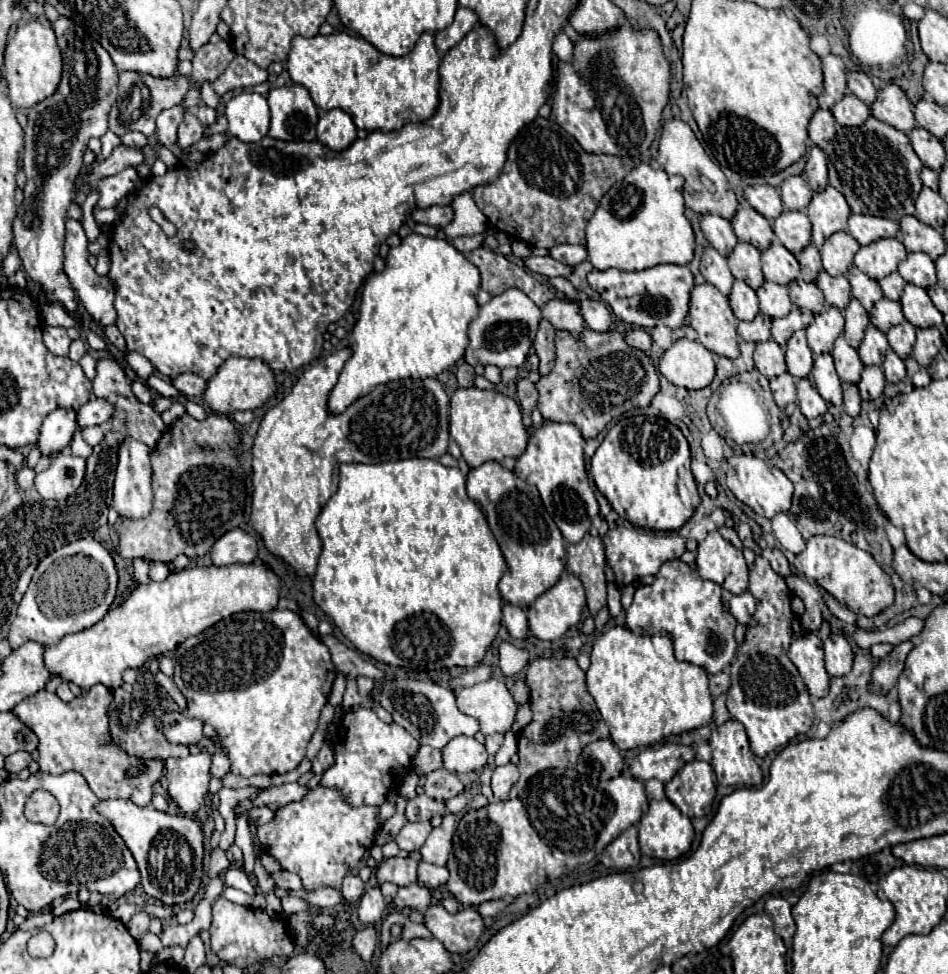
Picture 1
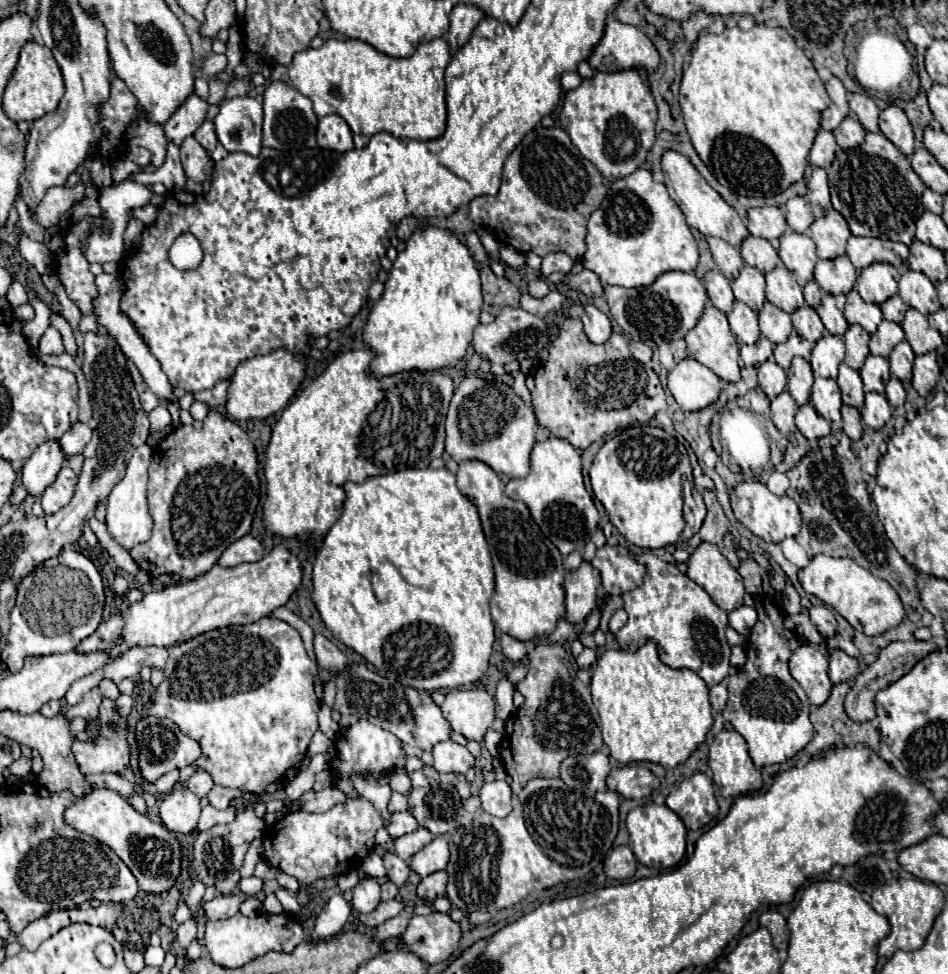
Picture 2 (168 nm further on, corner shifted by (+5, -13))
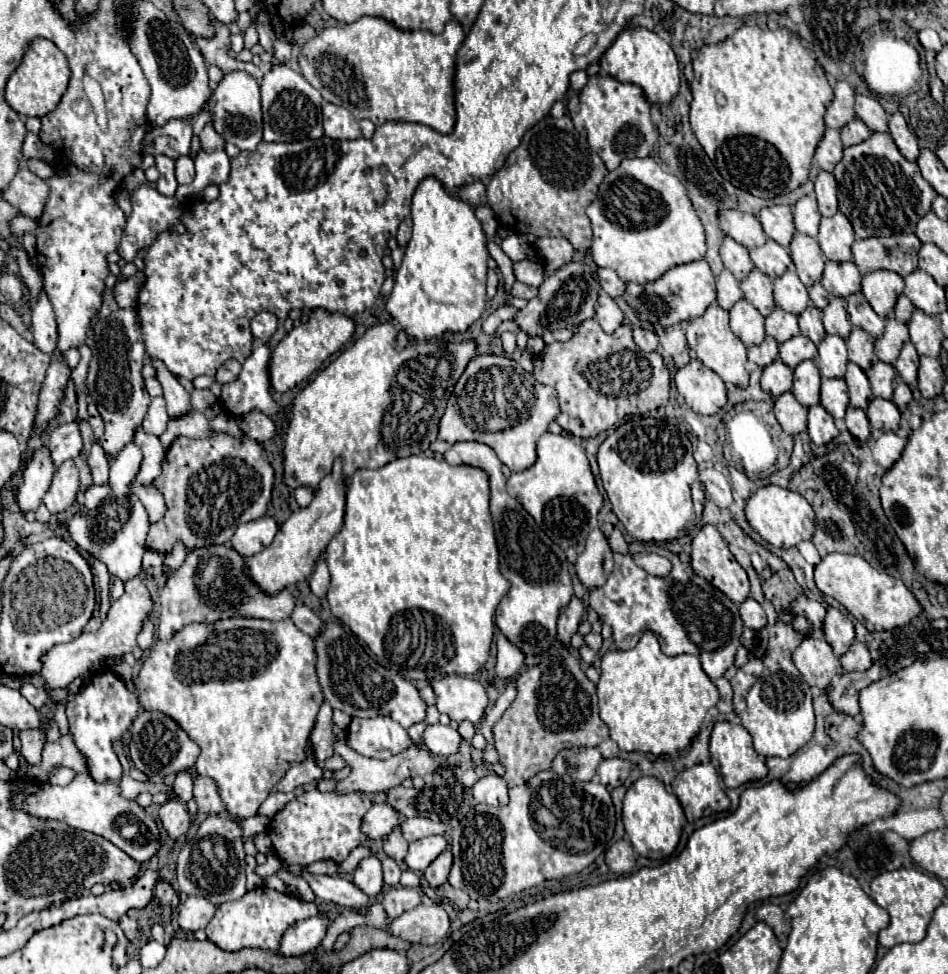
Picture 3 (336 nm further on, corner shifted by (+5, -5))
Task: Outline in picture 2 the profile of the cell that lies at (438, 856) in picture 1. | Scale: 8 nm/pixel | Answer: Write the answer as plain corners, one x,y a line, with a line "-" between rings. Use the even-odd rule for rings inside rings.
436,836
428,846
424,846
410,858
410,868
422,878
432,872
444,870
446,864
448,864
448,844
444,836

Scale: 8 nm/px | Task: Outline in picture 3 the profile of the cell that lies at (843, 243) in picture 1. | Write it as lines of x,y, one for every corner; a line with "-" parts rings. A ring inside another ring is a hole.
826,260
826,268
820,282
832,296
846,298
848,294
854,294
856,290
860,290
860,278
862,276
856,270
854,262

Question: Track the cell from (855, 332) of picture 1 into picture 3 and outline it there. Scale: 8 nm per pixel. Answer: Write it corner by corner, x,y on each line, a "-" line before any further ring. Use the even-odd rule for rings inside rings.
852,328
846,346
848,346
848,360
858,364
862,370
868,370
868,366
874,360
874,336
864,332
862,328

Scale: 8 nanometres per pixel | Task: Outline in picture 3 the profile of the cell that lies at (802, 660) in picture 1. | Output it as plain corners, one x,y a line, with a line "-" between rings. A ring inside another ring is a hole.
804,638
802,644
794,650
792,660
808,686
816,686
820,690
824,690
832,682
840,666
828,642
814,638

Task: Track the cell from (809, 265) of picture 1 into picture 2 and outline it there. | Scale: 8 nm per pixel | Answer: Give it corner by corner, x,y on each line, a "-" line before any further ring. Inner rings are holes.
810,280
810,282
804,286
804,300
806,300
812,308
818,308
818,306
820,306
822,290
820,290
820,286
818,286
814,280

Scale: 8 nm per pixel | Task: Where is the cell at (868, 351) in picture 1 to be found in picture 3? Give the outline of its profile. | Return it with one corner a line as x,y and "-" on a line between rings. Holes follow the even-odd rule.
876,360
868,368
866,376
870,380
870,388
872,388
872,394
874,396
892,400
892,386
896,384
896,370
894,370
892,364
886,364
886,362

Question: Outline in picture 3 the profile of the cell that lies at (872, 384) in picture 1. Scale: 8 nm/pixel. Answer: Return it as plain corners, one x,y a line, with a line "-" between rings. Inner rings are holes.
872,398
866,414
868,414
868,420
870,420
870,426
872,426
872,428
898,430
900,412
898,412
898,406
896,406
892,400

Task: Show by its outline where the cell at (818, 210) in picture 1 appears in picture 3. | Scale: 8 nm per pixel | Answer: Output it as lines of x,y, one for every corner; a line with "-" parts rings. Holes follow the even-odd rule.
836,212
834,216
820,220
816,240
828,260
846,262
852,258
850,246
854,242
854,230
842,212

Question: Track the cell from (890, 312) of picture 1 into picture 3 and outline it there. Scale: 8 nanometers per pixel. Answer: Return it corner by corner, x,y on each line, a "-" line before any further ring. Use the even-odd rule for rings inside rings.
894,318
886,320
886,330
880,338
874,342
874,354
878,360
892,364
898,358
900,346
908,340
908,328
902,322
896,322

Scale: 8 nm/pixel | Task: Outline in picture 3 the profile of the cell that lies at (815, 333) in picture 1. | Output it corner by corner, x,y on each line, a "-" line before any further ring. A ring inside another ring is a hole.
826,334
824,340
818,344
818,370
824,378
842,378
848,356
846,356
846,342
836,334

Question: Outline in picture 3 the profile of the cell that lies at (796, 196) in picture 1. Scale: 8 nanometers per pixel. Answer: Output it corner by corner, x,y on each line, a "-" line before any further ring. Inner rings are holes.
802,196
792,206
792,214
794,214
796,230
814,238
816,232
818,232
818,222
820,222
820,212
818,212
818,206
816,206
816,198

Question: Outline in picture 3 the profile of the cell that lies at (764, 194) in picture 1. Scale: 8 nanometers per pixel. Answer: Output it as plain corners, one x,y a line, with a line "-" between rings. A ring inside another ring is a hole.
766,206
760,210
758,220
760,220
762,230
768,238
776,240
782,246
790,244
792,234
796,232
790,206

